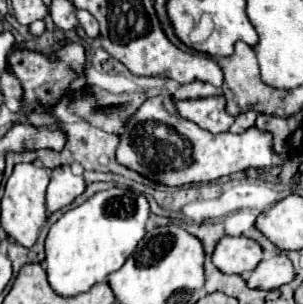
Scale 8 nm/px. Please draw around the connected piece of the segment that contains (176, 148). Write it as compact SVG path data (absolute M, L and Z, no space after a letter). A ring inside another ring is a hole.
M162 87L148 93L144 105L130 117L126 123L124 135L120 135L120 147L116 151L118 163L154 179L164 185L186 185L186 183L208 183L216 181L224 175L232 175L236 171L244 171L248 167L270 167L274 163L276 151L272 147L272 133L260 131L258 127L250 127L244 133L210 133L200 129L198 125L184 125L184 119L178 115L172 91ZM148 123L148 125L140 125ZM160 125L172 127L174 141L160 141L154 135L154 129Z

